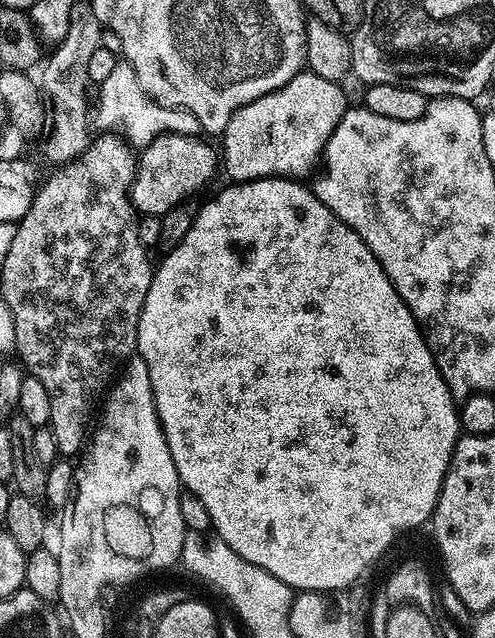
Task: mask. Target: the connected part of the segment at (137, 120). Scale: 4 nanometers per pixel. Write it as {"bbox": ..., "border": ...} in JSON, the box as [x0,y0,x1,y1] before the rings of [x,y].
{"bbox":[96,59,203,150],"border":[[[124,59],[119,60],[116,67],[112,67],[112,75],[108,75],[108,79],[104,79],[100,84],[102,90],[96,106],[99,123],[106,128],[103,130],[121,131],[135,150],[145,149],[163,133],[183,133],[193,137],[203,132],[200,119],[196,119],[196,115],[192,115],[187,109],[166,109],[150,100],[136,79],[136,71]]]}

